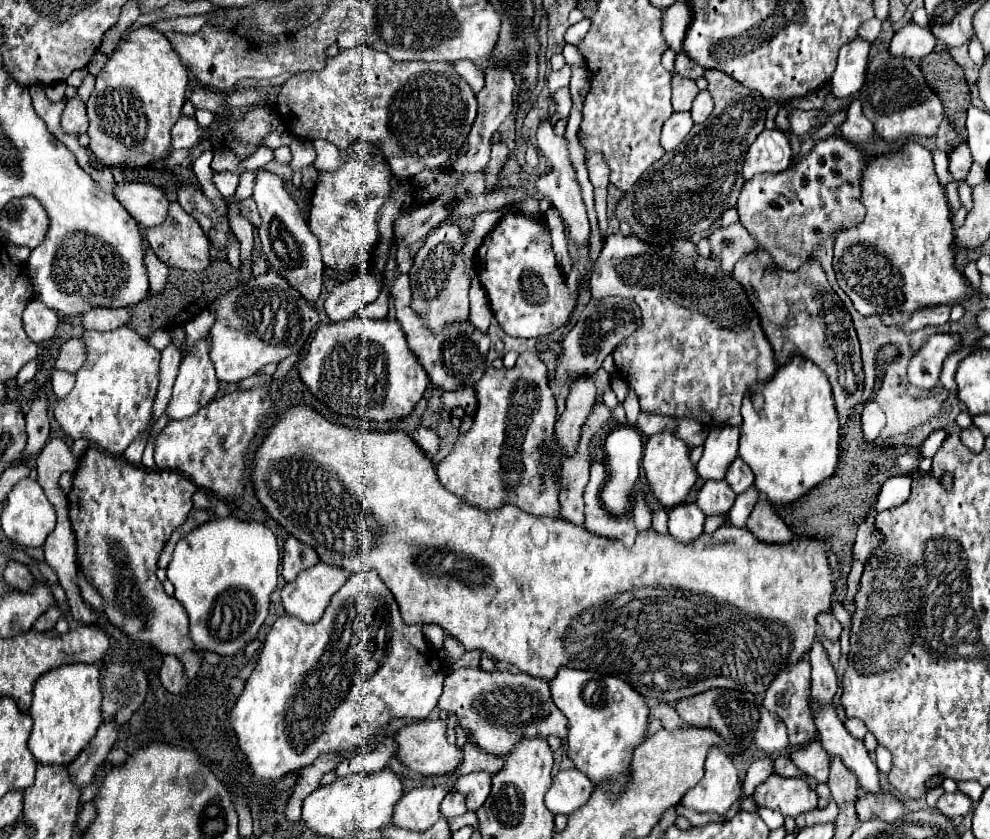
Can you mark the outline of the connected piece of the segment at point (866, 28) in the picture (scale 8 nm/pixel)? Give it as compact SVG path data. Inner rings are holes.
M872 17L872 19L868 19L866 23L862 23L862 27L860 27L860 37L872 43L872 41L880 35L880 31L882 31L882 21L880 21L878 17Z

